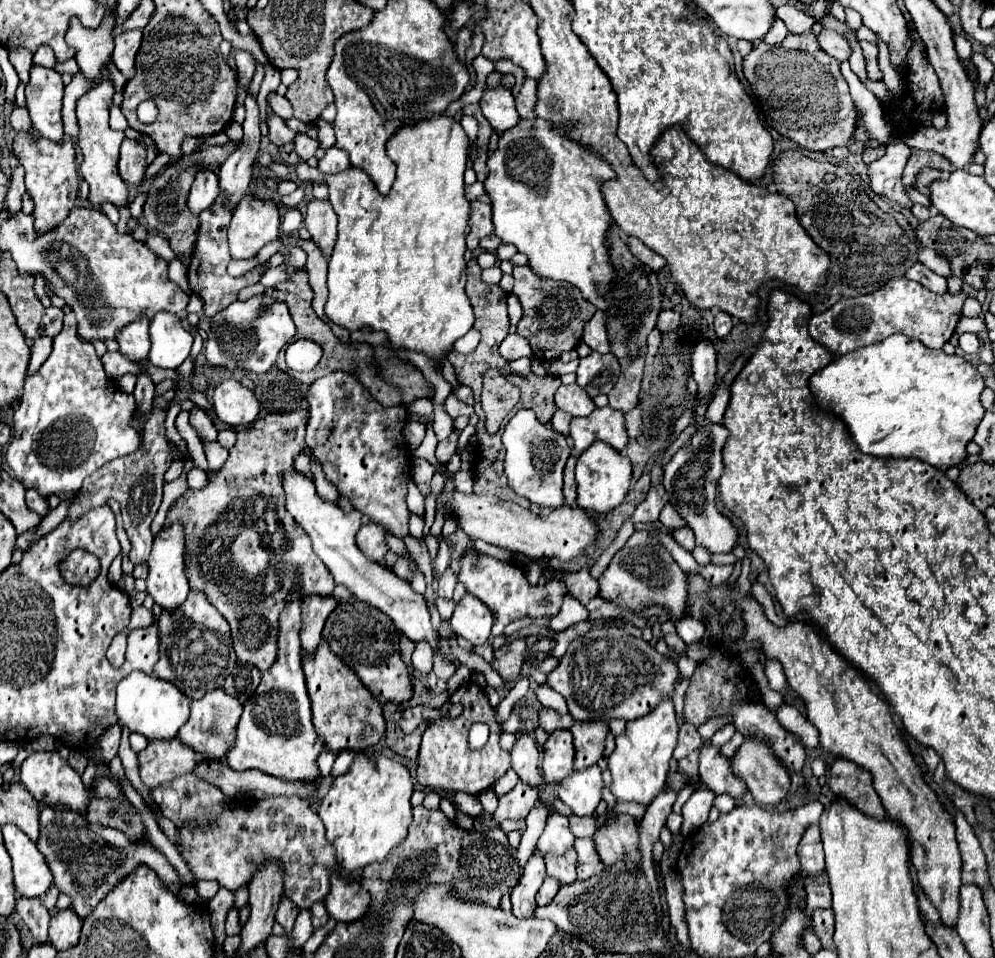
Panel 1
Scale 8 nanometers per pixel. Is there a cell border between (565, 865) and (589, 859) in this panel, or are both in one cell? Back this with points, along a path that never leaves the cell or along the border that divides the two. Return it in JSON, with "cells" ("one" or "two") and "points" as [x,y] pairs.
{"cells":"two","points":[[573,848],[576,850],[578,856],[576,869],[578,879]]}

